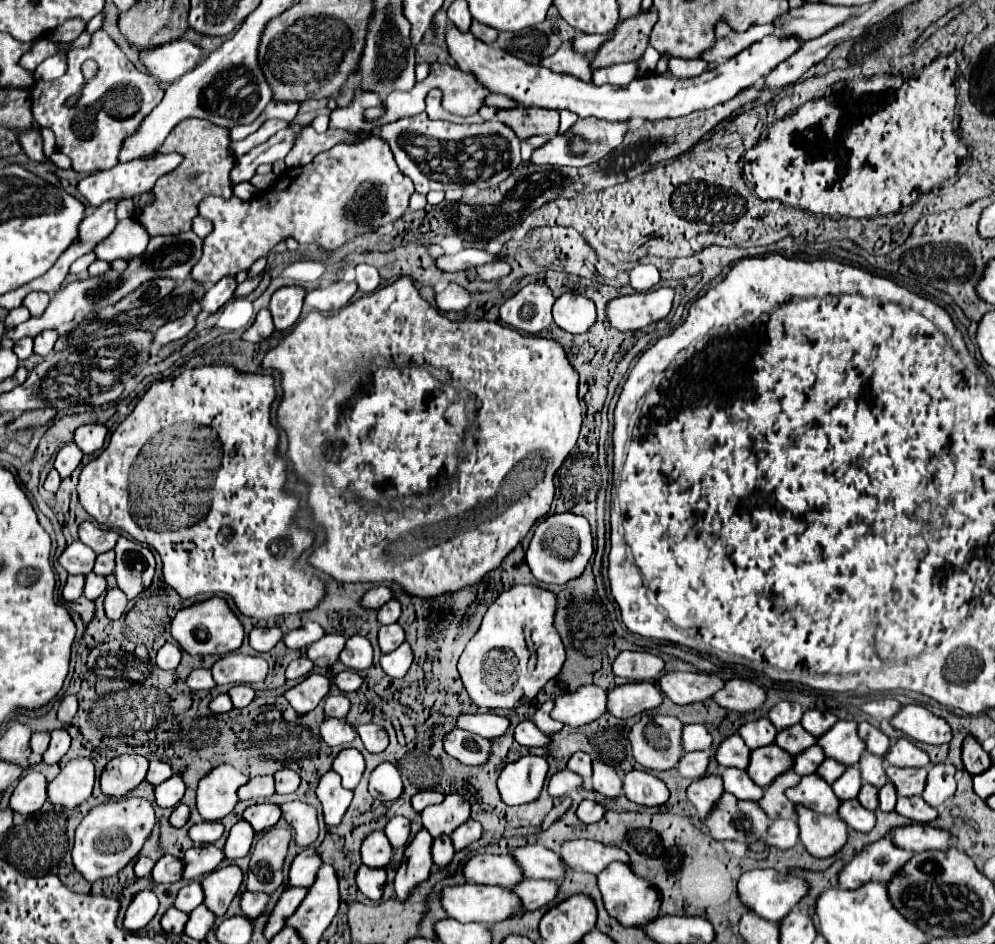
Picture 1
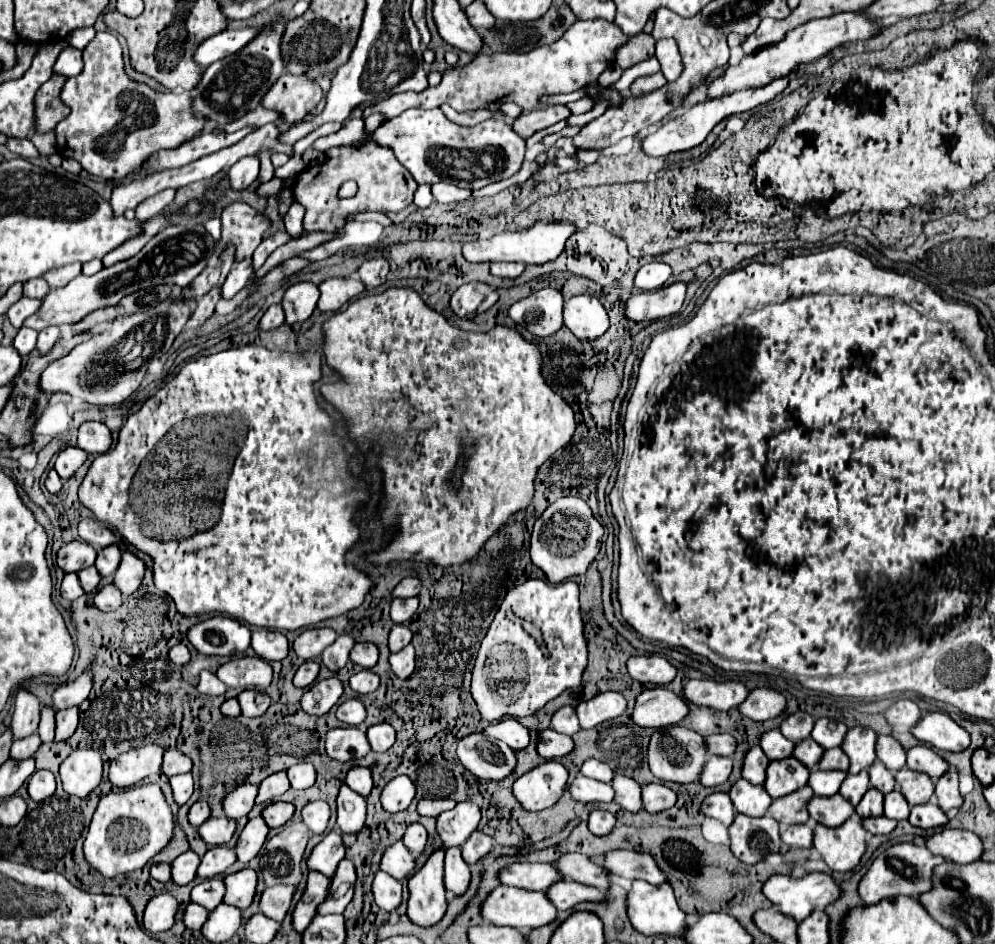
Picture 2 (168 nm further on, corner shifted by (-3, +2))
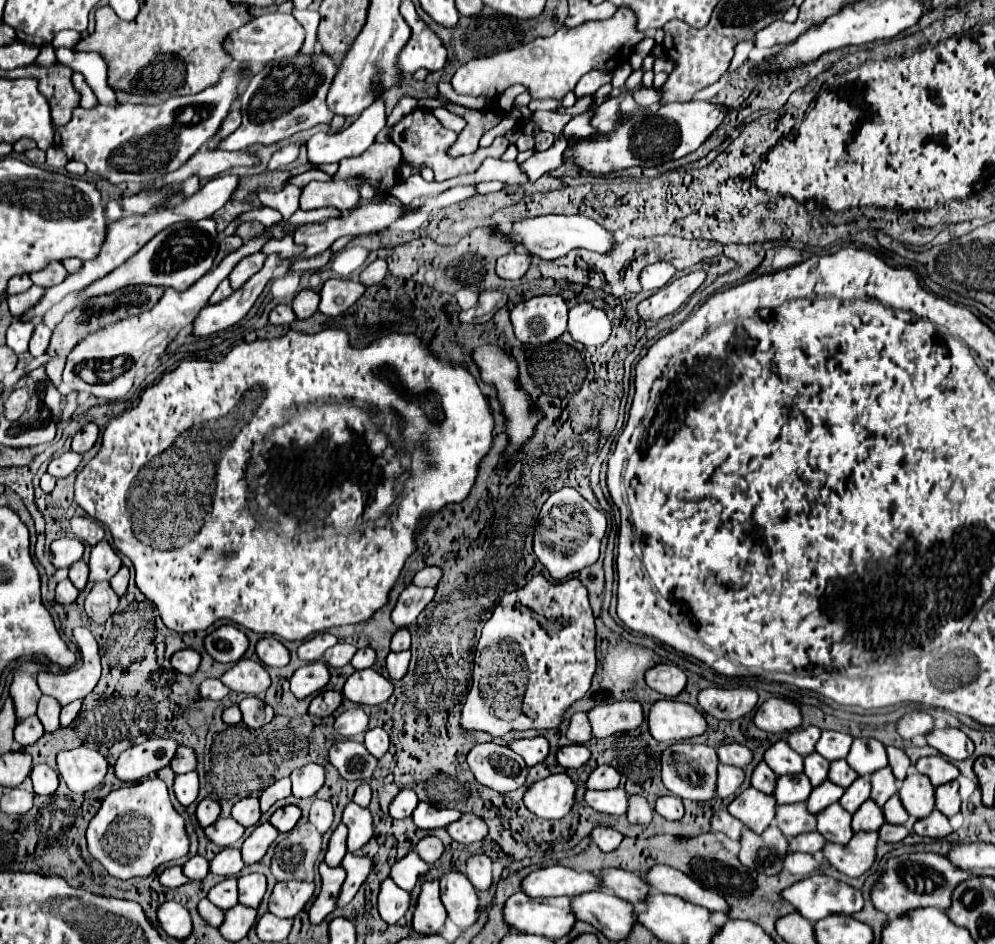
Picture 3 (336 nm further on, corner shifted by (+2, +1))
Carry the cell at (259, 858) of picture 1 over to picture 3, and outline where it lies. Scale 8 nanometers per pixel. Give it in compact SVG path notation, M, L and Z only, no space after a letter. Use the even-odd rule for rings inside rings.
M297 823L273 847L271 873L277 881L313 881L315 859L321 853L321 835L311 823Z

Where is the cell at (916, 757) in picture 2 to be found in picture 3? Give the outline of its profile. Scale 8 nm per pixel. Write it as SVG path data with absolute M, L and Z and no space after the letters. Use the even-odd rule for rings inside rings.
M921 757L915 763L915 769L919 773L927 775L935 787L943 785L947 781L953 781L959 775L959 769L945 757Z

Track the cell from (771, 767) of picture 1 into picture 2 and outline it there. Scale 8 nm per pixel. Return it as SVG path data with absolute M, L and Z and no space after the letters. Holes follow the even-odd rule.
M794 758L770 762L766 774L768 778L764 788L772 798L782 798L782 796L788 796L790 792L796 792L798 788L808 784L808 776L810 776L806 766L802 766Z

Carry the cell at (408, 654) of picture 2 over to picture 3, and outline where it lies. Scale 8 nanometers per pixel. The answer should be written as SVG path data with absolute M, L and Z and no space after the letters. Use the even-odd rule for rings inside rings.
M399 651L399 653L389 653L387 655L387 671L391 679L401 679L407 673L411 653L409 651Z

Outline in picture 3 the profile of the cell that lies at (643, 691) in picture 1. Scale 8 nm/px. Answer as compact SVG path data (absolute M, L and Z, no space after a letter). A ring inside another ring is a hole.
M659 699L647 713L649 733L657 741L681 741L705 733L707 723L695 707L677 699Z

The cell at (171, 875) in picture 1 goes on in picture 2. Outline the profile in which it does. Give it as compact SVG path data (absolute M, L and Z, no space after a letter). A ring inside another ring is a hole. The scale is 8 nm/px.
M192 850L180 854L174 862L172 862L172 880L176 884L188 884L196 878L196 870L200 864L200 856Z

